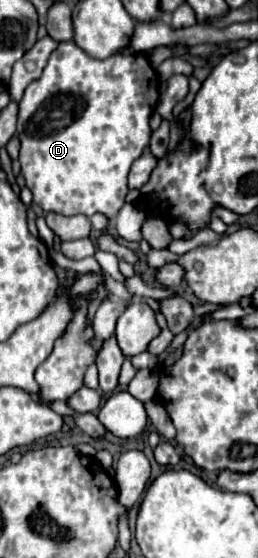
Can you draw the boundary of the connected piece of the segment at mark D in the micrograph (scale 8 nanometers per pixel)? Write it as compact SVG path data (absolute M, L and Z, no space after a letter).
M74 41L60 43L58 49L50 55L50 61L42 71L42 77L32 81L26 87L24 97L18 103L18 139L22 143L22 147L20 147L20 165L22 165L22 175L26 179L26 187L34 195L34 203L40 205L46 213L48 211L60 213L60 215L78 215L78 213L82 213L82 215L88 215L88 217L94 215L94 213L104 213L108 219L116 217L120 207L124 205L124 197L128 193L126 175L130 171L130 165L144 153L144 149L150 143L150 135L152 135L150 115L152 115L156 103L158 103L158 77L152 71L148 59L142 53L136 53L136 55L132 55L132 53L128 53L128 55L112 55L112 57L108 57L104 61L98 61L98 59L92 59L84 49L76 47Z

